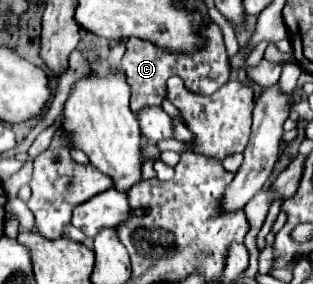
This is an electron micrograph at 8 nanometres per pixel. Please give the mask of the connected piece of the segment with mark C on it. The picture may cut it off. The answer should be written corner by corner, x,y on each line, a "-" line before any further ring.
206,24
202,28
202,36
206,36
204,46
200,52
194,54
178,54
178,52
164,52
164,48
156,48
154,44
148,44
146,40
130,38
126,42
126,52
122,56
122,70
126,74
126,82
132,88
132,110
138,112
144,106
160,106
162,98
166,96
166,80
170,76
180,76
186,82
186,88
198,94
212,94
230,78
230,62
224,48
222,32
218,24

